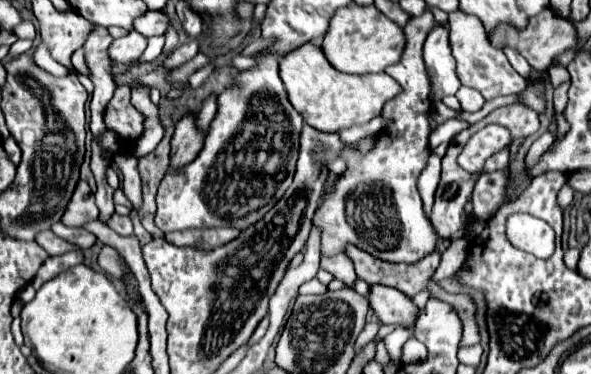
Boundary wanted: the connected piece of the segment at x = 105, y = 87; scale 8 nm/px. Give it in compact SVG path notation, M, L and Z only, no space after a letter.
M101 26L85 42L85 56L93 74L91 80L95 84L95 92L91 98L91 122L89 122L93 136L99 136L105 130L103 112L115 92L115 84L113 84L115 60L109 56L111 42L113 42L113 36Z

